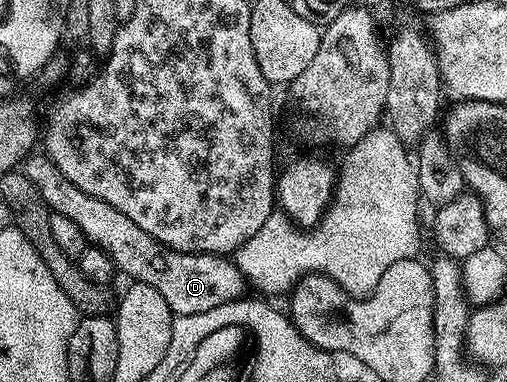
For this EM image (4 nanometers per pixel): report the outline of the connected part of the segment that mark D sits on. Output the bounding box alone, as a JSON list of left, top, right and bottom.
[22,153,245,316]

